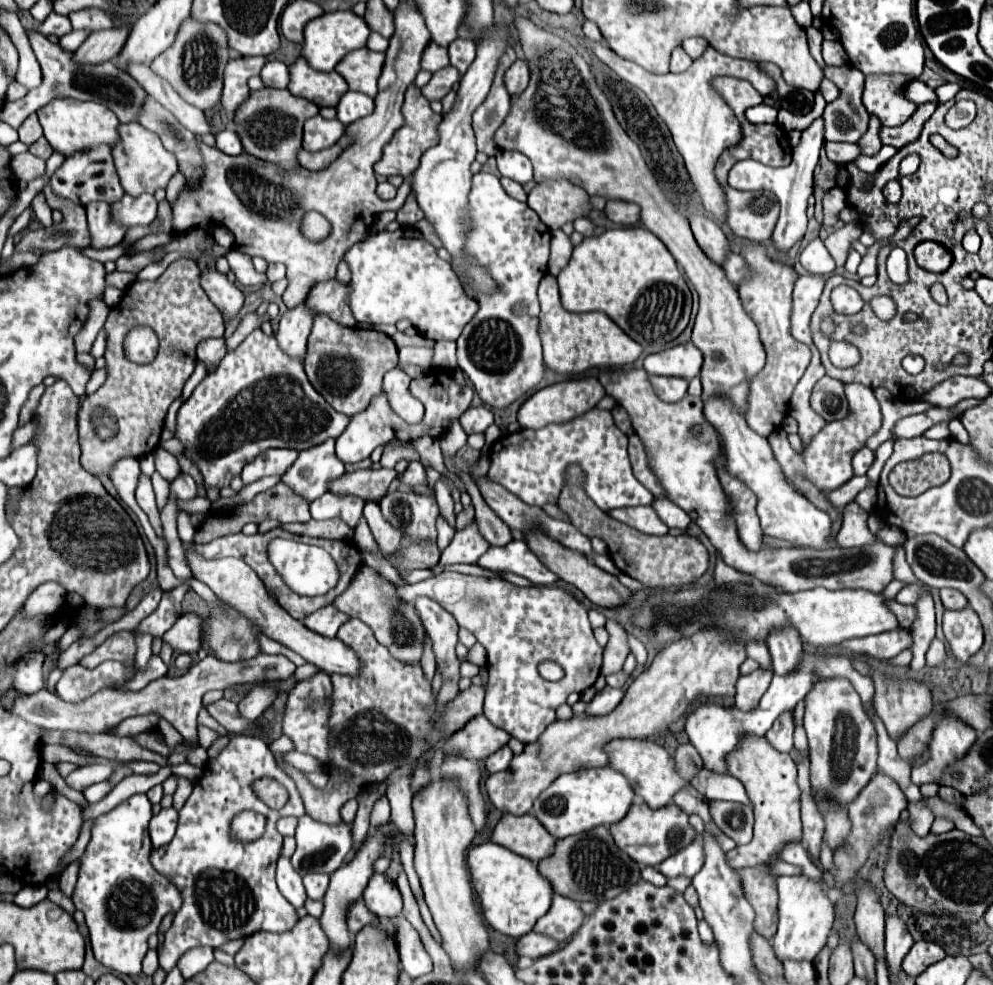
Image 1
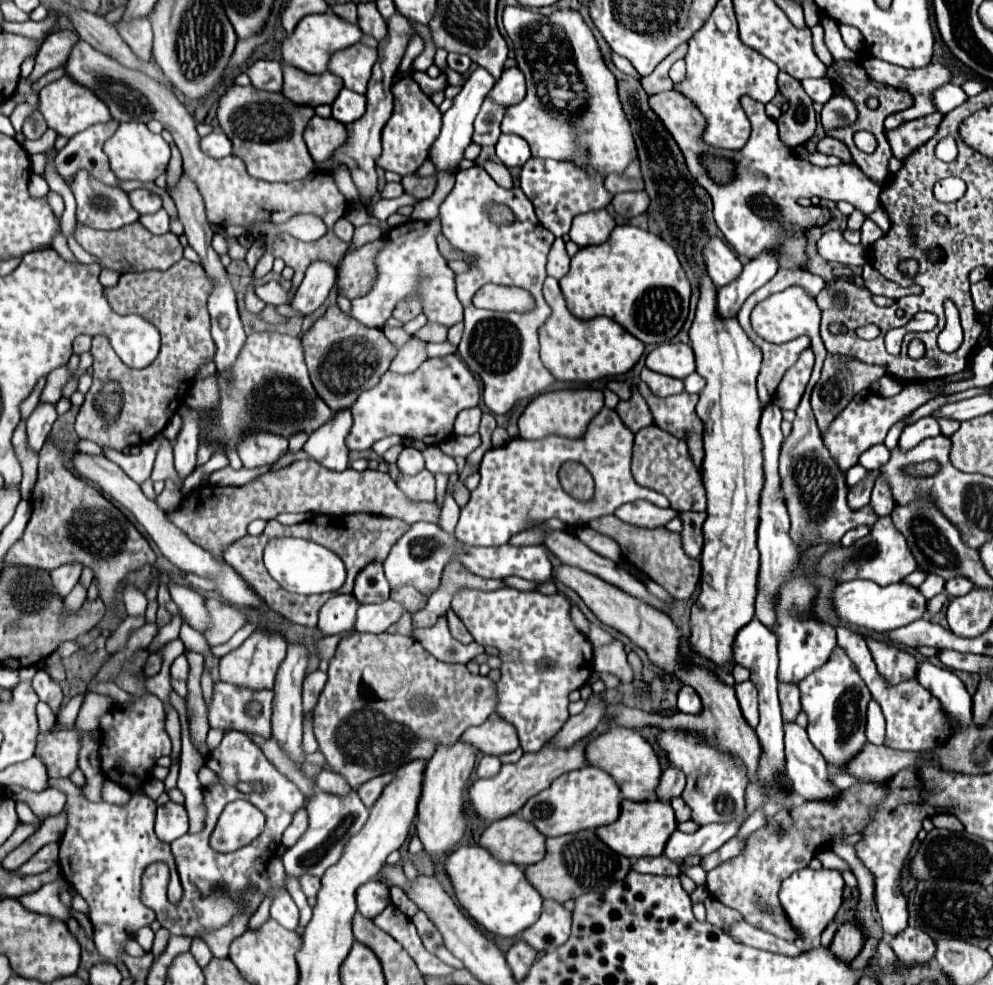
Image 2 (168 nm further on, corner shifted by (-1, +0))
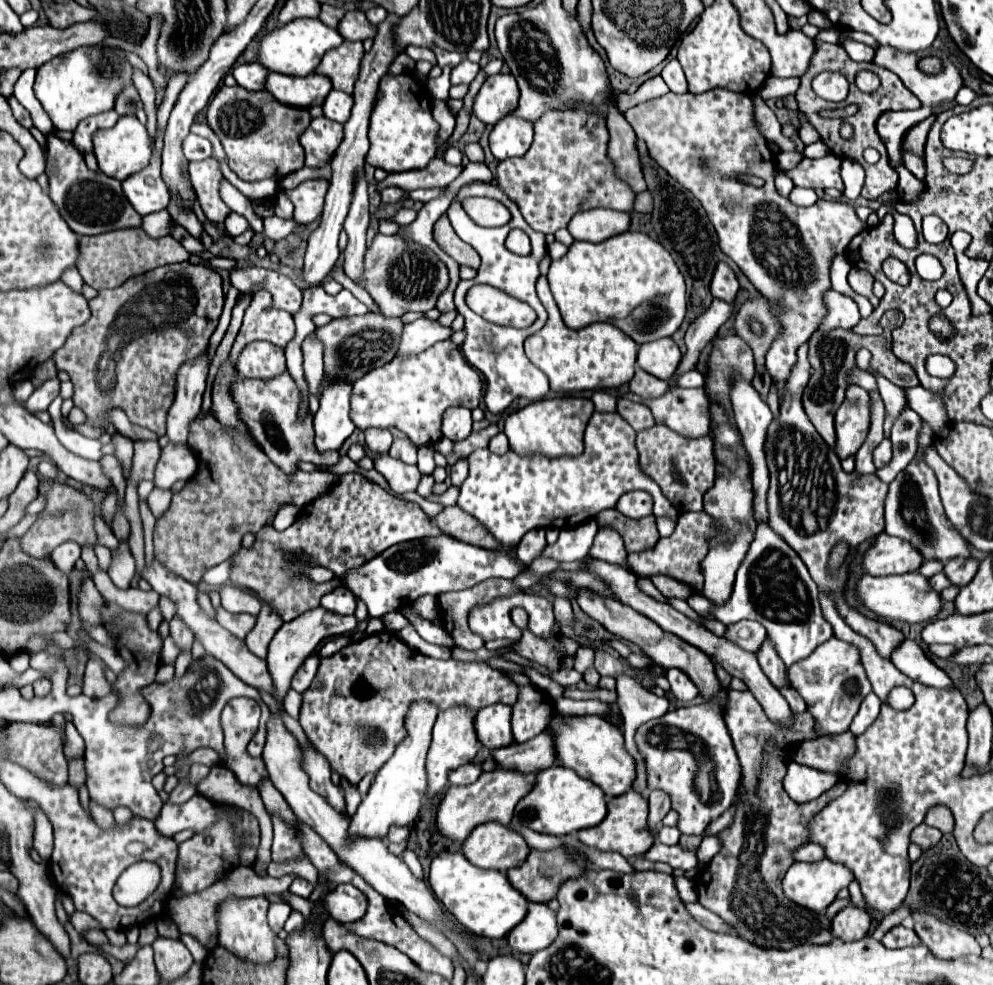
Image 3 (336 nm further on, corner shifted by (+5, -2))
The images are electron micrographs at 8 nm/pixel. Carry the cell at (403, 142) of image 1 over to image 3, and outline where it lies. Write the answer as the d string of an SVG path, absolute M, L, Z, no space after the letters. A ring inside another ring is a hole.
M386 75L380 81L378 99L370 117L370 151L366 163L380 167L388 173L424 169L428 161L436 155L436 135L438 127L430 111L432 99L422 85L410 75Z

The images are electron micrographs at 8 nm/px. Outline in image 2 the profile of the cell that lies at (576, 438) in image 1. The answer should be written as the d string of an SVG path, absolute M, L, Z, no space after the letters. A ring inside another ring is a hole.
M604 407L588 425L580 439L568 439L550 435L544 439L522 439L514 437L508 445L490 449L480 463L480 485L472 491L468 505L460 513L456 527L456 537L470 547L490 547L504 545L508 539L530 521L548 521L558 517L566 525L582 527L590 519L614 513L620 505L632 501L650 501L658 507L668 507L668 499L656 491L640 487L630 473L634 433L626 429L622 419L614 409ZM564 461L584 463L592 473L596 489L590 503L580 503L572 499L558 481L558 469Z

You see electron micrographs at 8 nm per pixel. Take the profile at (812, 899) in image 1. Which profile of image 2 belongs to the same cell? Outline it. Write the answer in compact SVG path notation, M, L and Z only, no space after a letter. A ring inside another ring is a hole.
M802 869L792 873L788 879L782 881L780 887L780 903L782 909L792 925L792 929L798 933L798 939L802 941L802 949L810 951L814 945L814 939L822 935L822 931L826 929L826 925L834 919L834 915L838 913L840 905L842 905L842 889L844 889L844 881L842 875L838 871L828 871L828 869Z

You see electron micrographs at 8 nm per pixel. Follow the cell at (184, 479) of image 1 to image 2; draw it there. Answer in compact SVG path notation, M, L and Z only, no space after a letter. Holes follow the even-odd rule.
M188 409L182 411L182 429L174 445L174 467L180 481L184 481L196 469L196 453L198 453L198 413L194 413L194 409Z

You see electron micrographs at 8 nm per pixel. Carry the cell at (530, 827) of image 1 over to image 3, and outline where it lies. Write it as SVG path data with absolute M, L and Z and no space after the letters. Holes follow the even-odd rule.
M496 821L478 825L462 845L464 857L480 869L506 873L526 861L530 847L514 829Z

